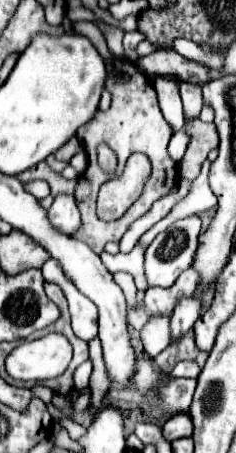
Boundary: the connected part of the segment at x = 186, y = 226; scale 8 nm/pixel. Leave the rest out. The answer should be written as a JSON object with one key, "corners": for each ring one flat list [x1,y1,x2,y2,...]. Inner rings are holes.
{"corners":[[191,215,181,221,175,221,155,237,155,241,149,245,145,253,145,275,149,287,171,287,177,281,179,273,183,273,193,265,199,247,197,243,199,233,201,233,201,219,197,215]]}

